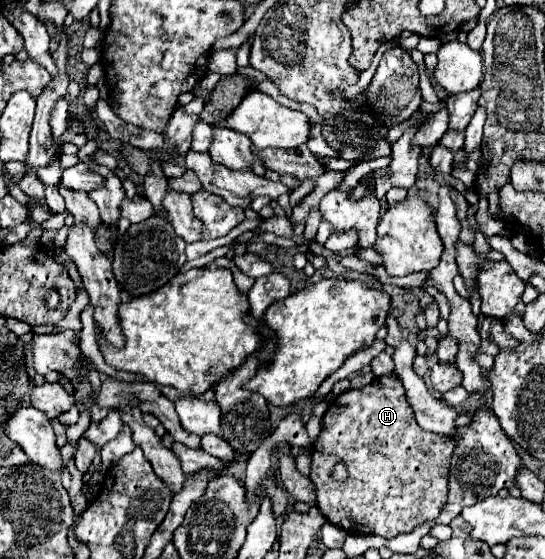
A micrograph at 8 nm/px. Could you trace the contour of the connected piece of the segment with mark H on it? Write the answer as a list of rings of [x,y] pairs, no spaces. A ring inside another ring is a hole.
[[[397,374],[375,378],[369,386],[361,390],[347,390],[337,396],[325,416],[323,430],[313,444],[313,464],[309,478],[317,488],[317,506],[325,512],[325,518],[349,534],[379,534],[383,538],[393,538],[401,532],[411,532],[417,524],[435,520],[447,500],[447,476],[449,460],[455,442],[451,436],[441,436],[423,430],[409,408],[405,390]],[[343,460],[349,470],[349,478],[343,484],[331,480],[333,466]]]

